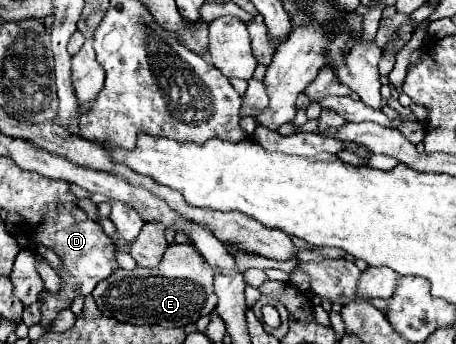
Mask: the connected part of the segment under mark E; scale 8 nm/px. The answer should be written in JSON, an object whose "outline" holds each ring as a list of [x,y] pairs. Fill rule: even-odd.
{"outline":[[[170,245],[162,261],[154,269],[136,267],[134,271],[116,269],[108,279],[102,279],[100,285],[92,291],[92,297],[102,315],[114,317],[132,325],[158,323],[164,327],[188,325],[198,321],[202,315],[212,313],[216,307],[214,301],[214,271],[202,259],[202,255],[192,245]],[[166,281],[182,283],[166,283]]]}

